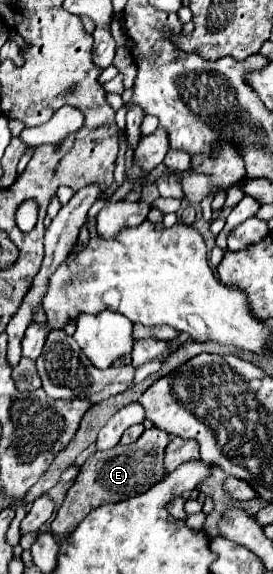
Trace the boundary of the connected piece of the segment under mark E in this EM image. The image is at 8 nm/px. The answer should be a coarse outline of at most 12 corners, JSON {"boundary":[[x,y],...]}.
{"boundary":[[169,433],[93,453],[51,523],[65,537],[163,479]]}

